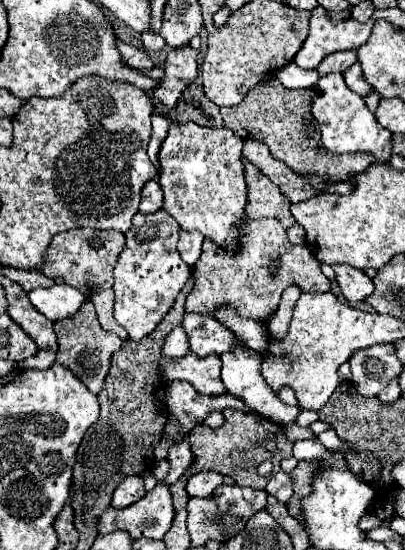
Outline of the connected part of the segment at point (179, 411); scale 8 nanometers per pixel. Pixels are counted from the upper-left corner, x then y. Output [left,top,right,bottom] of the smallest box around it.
[166,381,254,439]

